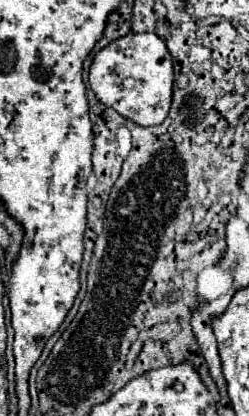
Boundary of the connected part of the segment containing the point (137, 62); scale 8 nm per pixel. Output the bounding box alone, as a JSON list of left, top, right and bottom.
[88,32,174,126]

